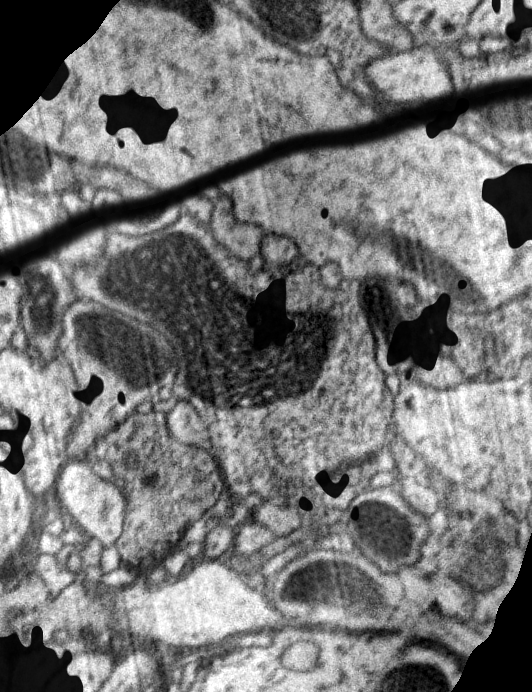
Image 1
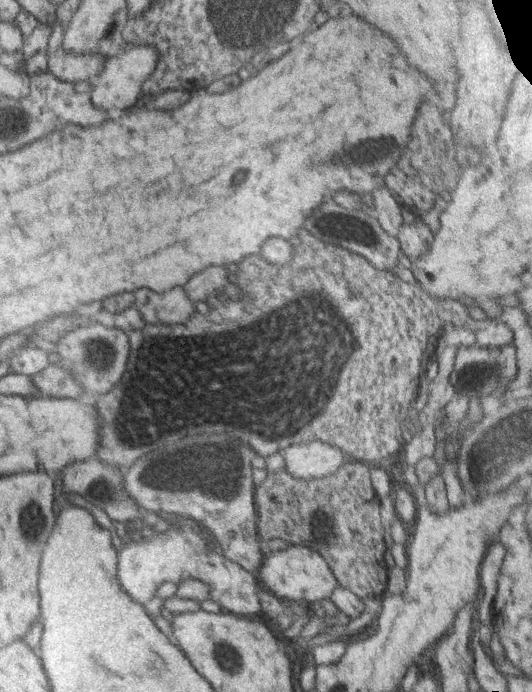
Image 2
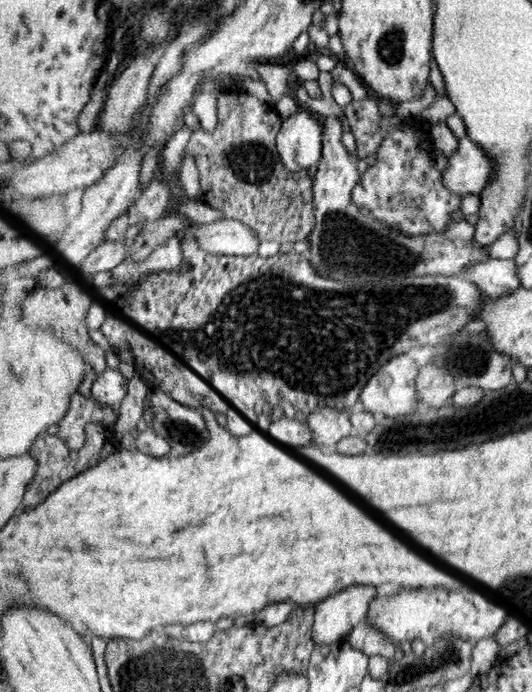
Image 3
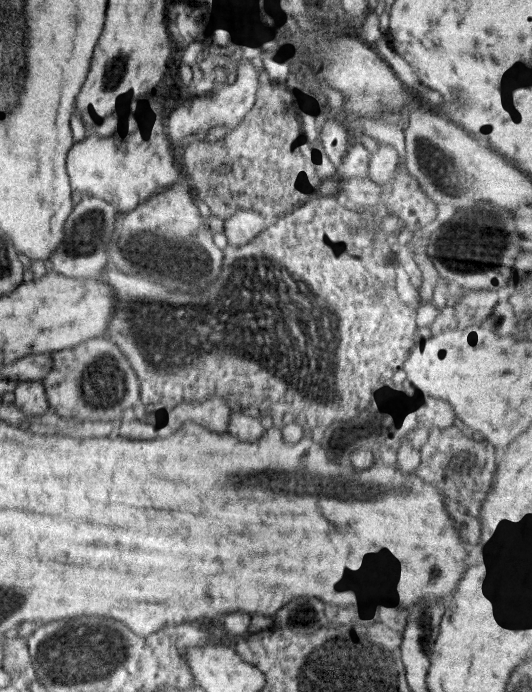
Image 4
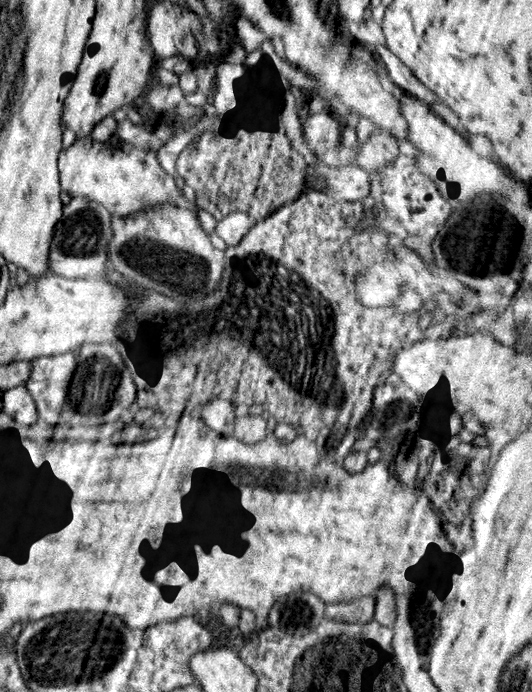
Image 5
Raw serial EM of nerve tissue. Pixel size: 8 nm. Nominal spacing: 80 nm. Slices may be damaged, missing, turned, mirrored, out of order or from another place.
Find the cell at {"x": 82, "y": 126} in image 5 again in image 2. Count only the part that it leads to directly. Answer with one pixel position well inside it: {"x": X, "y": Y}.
{"x": 255, "y": 687}

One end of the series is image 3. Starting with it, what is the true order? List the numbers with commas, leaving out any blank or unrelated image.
3, 2, 1, 4, 5

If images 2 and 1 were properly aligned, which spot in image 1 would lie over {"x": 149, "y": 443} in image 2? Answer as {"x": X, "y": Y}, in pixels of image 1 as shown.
{"x": 112, "y": 298}

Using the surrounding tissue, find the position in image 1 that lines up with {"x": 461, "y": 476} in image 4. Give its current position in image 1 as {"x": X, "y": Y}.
{"x": 496, "y": 331}

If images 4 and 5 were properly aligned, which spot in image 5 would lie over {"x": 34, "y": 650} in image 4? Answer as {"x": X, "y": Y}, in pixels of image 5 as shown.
{"x": 24, "y": 648}

